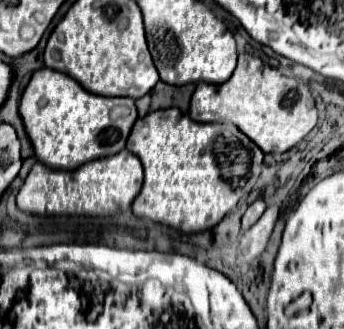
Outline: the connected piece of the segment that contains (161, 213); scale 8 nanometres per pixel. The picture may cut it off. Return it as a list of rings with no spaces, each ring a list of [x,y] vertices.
[[[177,107],[149,111],[145,117],[139,117],[133,125],[133,131],[127,139],[127,149],[137,155],[145,169],[145,183],[137,199],[133,201],[133,213],[137,217],[163,223],[183,233],[199,233],[215,227],[227,213],[231,213],[239,199],[243,197],[241,189],[231,189],[231,185],[221,177],[219,165],[215,161],[215,123],[195,123],[189,115],[181,113]]]

